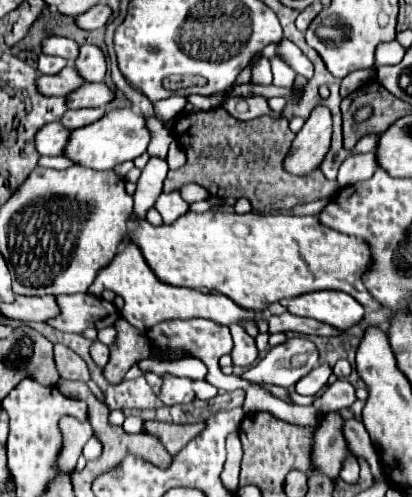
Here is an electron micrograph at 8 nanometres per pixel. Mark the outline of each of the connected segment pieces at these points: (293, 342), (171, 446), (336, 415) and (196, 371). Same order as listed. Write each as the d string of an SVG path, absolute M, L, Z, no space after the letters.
M306 336L288 338L284 344L270 348L258 366L242 372L248 382L268 382L278 386L294 386L318 364L318 350Z
M146 422L144 424L144 432L154 434L156 438L160 438L160 442L164 442L166 450L174 456L178 454L196 434L200 434L205 428L205 422L198 424L170 424L170 422Z
M328 412L324 416L314 438L314 446L314 466L322 466L324 474L336 478L342 470L344 460L354 454L344 438L344 418L340 412Z
M146 358L138 362L138 368L142 372L154 372L158 376L172 374L178 378L192 378L192 380L206 378L206 366L198 358L182 358L182 360L168 360L168 362L160 362L158 358Z

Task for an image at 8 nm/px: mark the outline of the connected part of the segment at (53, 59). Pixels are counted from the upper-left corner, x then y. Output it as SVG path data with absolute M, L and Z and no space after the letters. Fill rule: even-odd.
M42 54L38 58L38 72L40 74L58 74L68 62L64 58L58 58L58 56L48 56L48 54Z

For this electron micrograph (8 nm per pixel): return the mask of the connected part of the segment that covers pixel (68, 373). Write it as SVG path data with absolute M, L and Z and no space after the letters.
M56 344L54 346L54 358L56 358L56 368L58 368L60 378L82 380L82 382L88 382L90 380L86 362L76 352L72 352L68 346Z

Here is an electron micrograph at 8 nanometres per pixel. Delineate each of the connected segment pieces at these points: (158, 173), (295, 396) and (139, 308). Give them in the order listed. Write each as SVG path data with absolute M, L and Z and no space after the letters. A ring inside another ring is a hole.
M150 158L146 168L142 170L142 176L138 180L138 188L134 194L134 214L138 218L144 218L146 210L152 208L154 202L158 200L166 172L168 172L168 164L166 160L160 160L160 158Z
M326 383L319 391L313 396L302 396L295 392L293 389L290 393L290 398L294 402L294 404L300 405L300 406L309 406L312 405L313 402L323 395L323 393L328 389L329 384Z
M124 244L122 252L106 266L100 274L98 280L90 286L90 294L98 296L98 290L112 290L114 294L120 294L124 298L124 318L138 330L146 332L154 324L164 322L164 320L188 320L188 318L210 318L214 322L222 324L234 324L242 320L258 320L262 314L260 312L248 312L242 310L238 304L230 302L230 298L222 294L204 294L200 290L190 290L190 288L176 288L168 286L164 282L158 282L154 272L146 266L146 260L142 258L142 252L134 244Z

